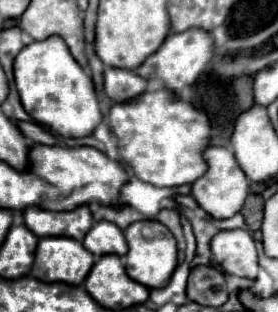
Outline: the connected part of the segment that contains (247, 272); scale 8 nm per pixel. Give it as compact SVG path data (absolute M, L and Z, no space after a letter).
M219 231L211 241L211 251L215 255L215 265L219 265L223 271L247 279L257 277L257 249L249 231Z

